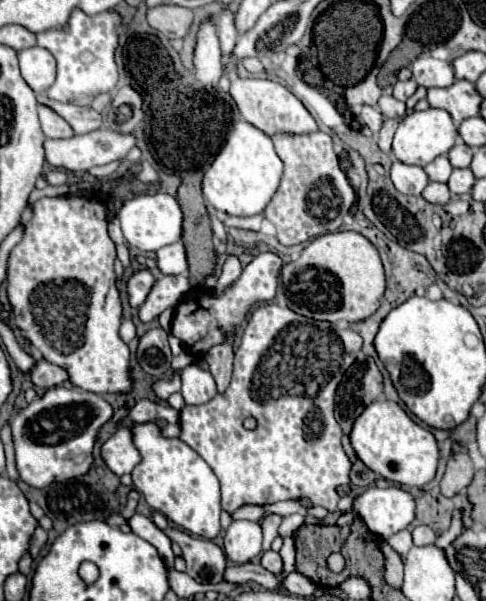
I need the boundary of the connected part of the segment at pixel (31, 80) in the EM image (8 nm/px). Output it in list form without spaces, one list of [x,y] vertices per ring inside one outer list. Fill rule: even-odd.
[[[26,48],[18,54],[18,60],[22,78],[34,92],[46,92],[54,84],[56,60],[46,48]]]

